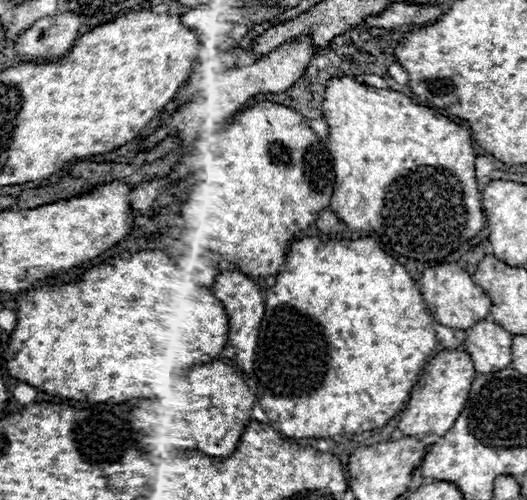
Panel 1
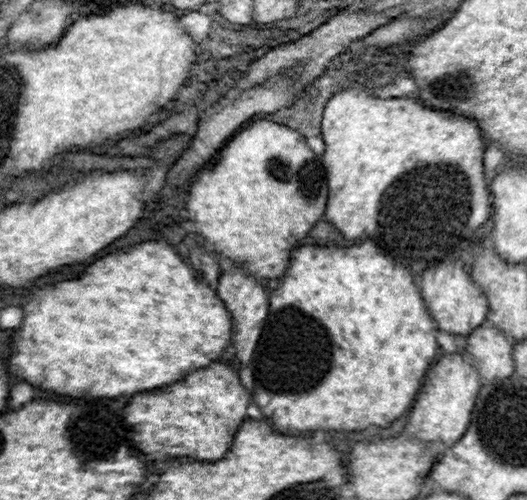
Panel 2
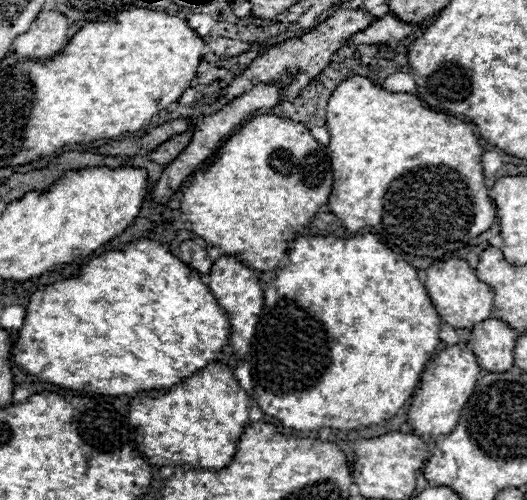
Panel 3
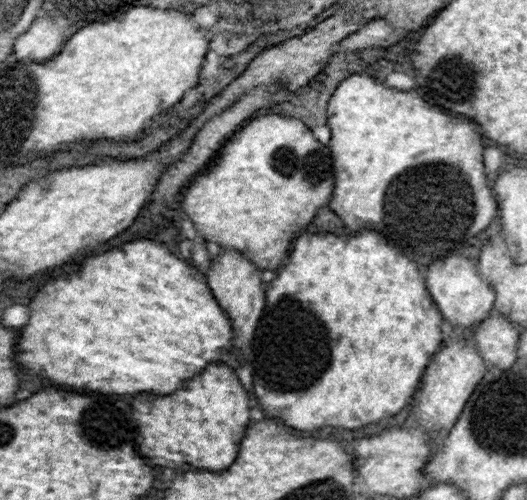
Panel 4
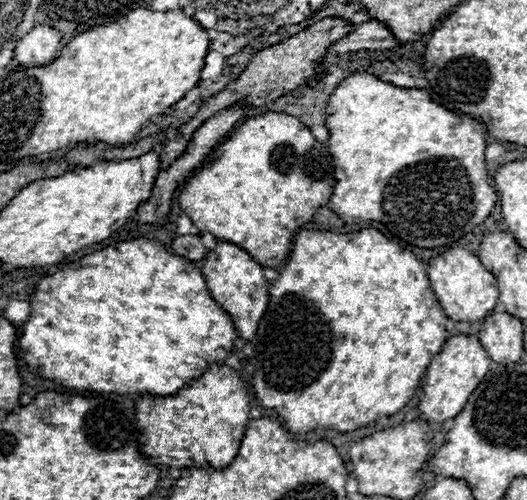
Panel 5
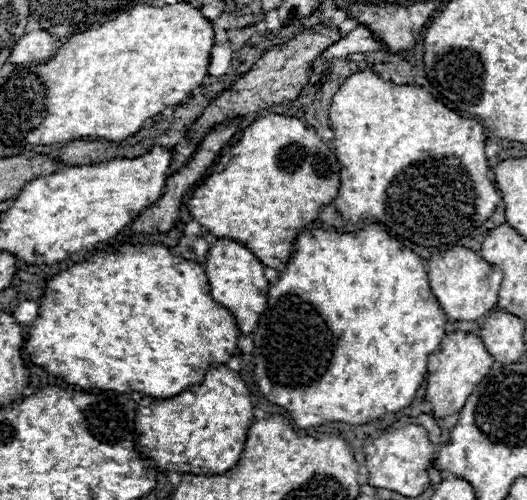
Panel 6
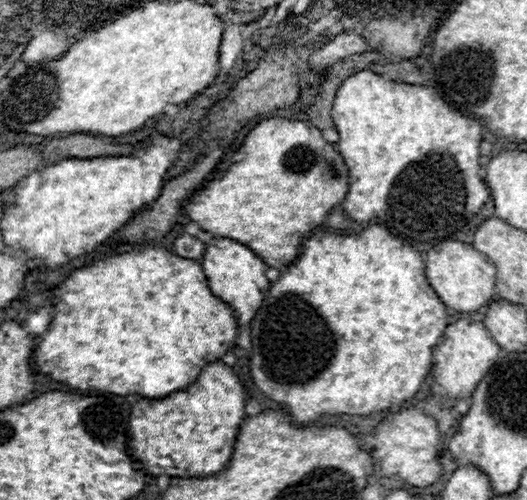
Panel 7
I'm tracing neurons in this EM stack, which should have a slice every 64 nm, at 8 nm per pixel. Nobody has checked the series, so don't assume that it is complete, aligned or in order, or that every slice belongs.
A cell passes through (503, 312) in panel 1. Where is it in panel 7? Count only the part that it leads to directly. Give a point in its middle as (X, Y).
(524, 274)

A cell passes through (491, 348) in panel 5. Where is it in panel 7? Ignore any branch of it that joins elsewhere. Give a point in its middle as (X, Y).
(509, 324)

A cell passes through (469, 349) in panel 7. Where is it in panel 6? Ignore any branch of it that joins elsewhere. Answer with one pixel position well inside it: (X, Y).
(460, 364)

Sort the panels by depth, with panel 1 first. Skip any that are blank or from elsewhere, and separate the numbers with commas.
1, 2, 3, 4, 5, 6, 7

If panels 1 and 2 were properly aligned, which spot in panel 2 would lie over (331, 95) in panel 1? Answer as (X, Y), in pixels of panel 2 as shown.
(331, 113)

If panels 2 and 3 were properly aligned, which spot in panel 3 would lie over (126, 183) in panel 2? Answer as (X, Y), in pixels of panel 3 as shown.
(125, 182)

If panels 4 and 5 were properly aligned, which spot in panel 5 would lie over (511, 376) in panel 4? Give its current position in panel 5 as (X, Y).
(513, 374)

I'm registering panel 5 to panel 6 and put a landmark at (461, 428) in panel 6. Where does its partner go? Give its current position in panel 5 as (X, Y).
(461, 426)

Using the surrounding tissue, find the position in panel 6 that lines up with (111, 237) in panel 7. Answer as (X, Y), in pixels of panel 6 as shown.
(114, 236)

